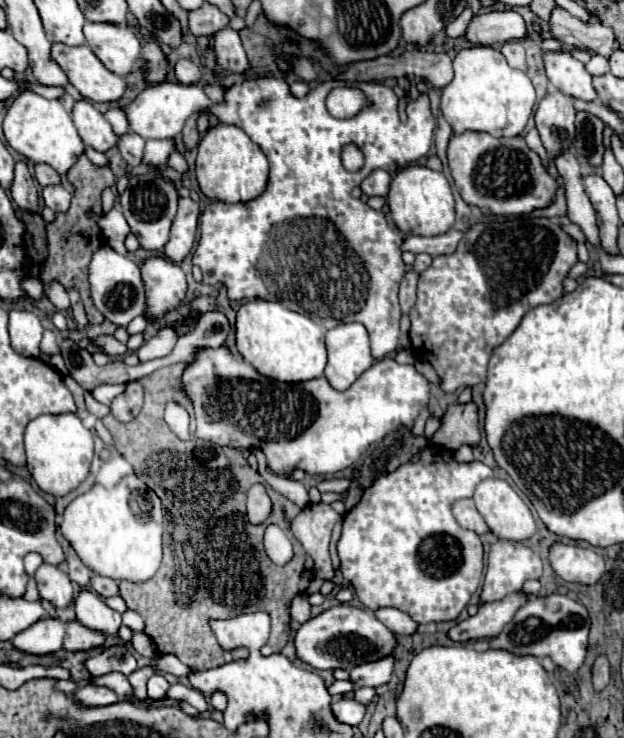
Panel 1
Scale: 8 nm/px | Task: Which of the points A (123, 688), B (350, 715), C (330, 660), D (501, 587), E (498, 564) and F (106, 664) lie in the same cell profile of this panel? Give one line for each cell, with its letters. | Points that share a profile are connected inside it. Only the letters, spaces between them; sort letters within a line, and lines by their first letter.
A
B
C
D E
F

